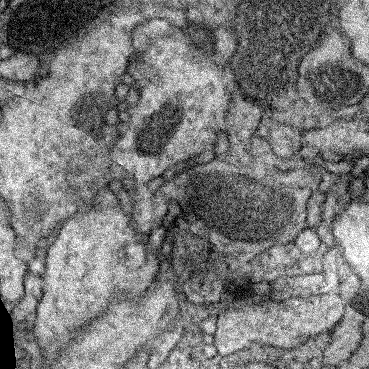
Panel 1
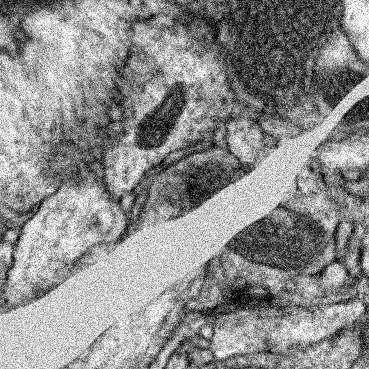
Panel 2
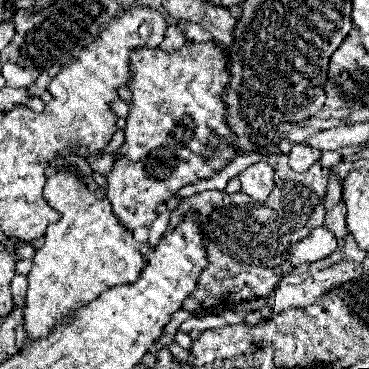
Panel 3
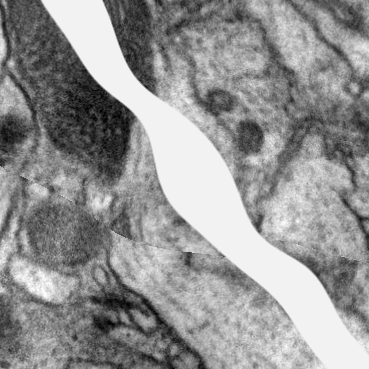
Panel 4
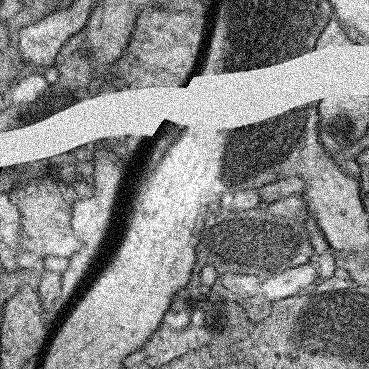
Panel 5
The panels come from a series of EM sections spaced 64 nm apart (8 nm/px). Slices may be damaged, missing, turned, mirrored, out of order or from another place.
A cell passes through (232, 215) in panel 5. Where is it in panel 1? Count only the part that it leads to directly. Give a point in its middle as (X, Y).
(231, 212)

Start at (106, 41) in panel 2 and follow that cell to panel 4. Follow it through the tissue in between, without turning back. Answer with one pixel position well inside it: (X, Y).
(320, 77)

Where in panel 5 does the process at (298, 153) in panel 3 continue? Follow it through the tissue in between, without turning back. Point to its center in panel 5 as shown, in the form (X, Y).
(292, 208)

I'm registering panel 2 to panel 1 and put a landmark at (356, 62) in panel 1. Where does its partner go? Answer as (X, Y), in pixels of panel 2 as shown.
(363, 62)

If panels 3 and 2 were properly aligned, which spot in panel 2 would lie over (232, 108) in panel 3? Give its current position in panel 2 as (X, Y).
(222, 74)

